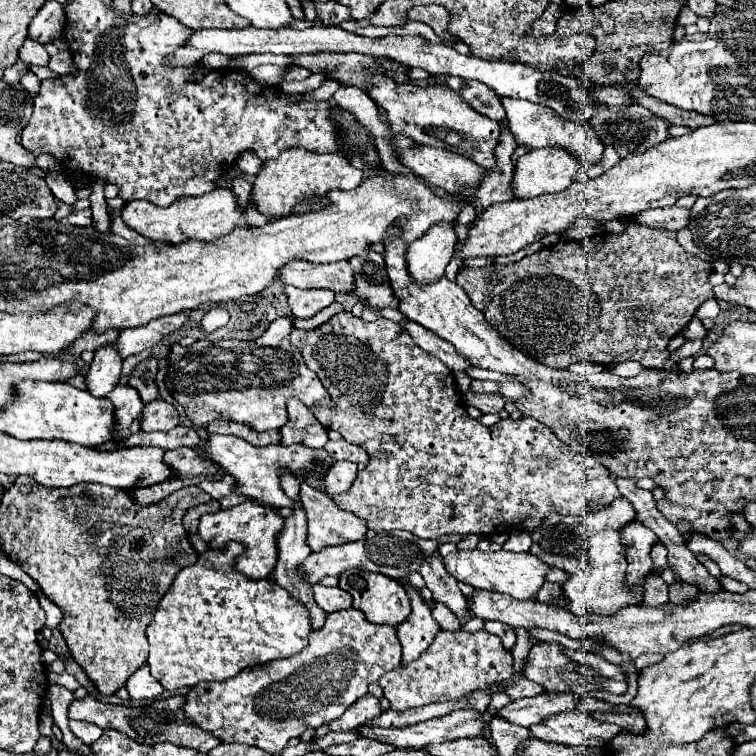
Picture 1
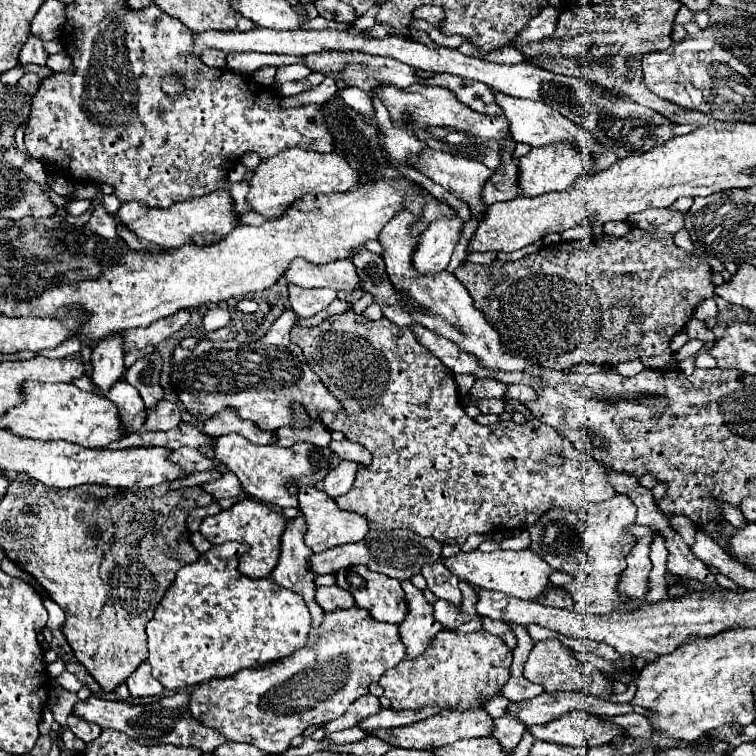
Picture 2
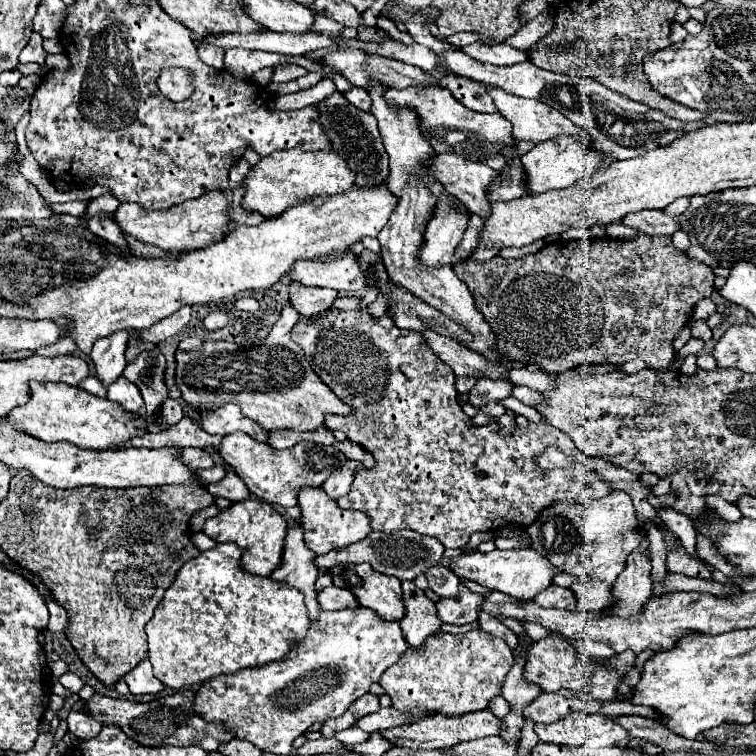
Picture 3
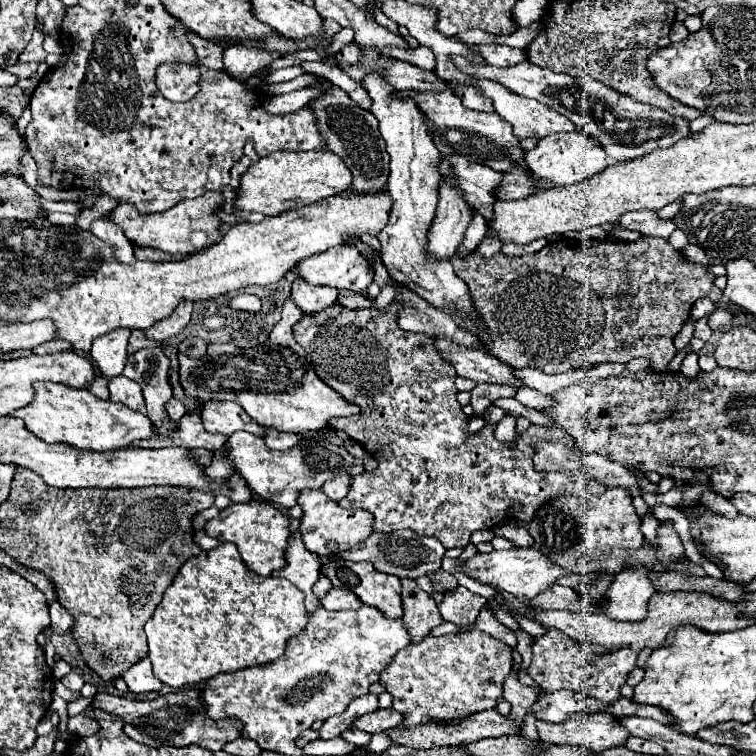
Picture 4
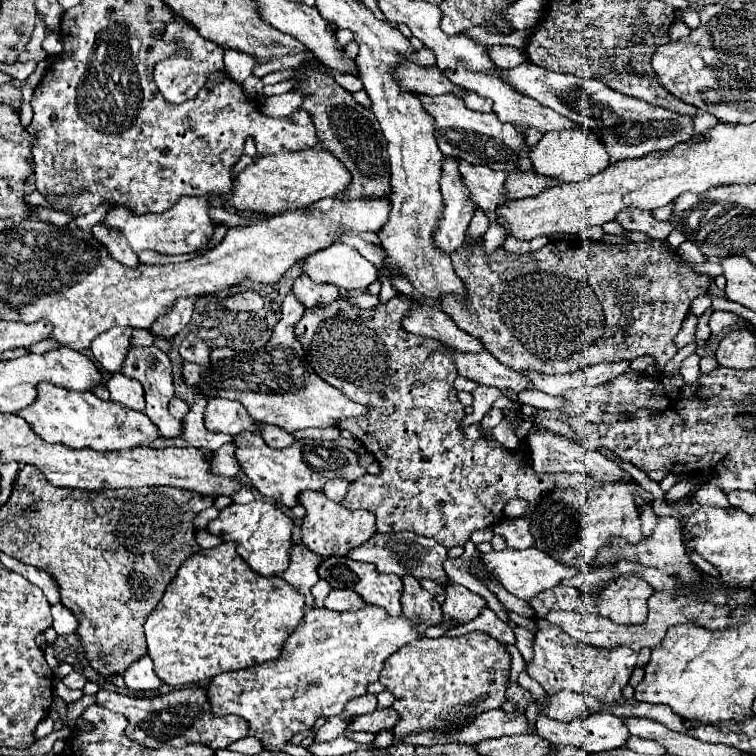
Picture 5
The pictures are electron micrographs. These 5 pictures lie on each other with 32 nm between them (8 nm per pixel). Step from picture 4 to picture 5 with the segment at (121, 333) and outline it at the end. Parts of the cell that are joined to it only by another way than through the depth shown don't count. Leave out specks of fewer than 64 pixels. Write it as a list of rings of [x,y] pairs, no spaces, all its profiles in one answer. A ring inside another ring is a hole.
[[[112,328],[92,342],[90,350],[106,372],[116,374],[122,370],[122,360],[126,358],[132,332],[134,328]]]

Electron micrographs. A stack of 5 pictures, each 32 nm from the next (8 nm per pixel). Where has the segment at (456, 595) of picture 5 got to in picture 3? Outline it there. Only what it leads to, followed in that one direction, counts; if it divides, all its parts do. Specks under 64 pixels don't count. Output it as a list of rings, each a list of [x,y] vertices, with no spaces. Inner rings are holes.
[[[460,586],[460,596],[456,596],[456,600],[442,598],[440,602],[436,602],[438,616],[442,622],[456,624],[456,626],[472,624],[478,620],[480,600],[482,600],[480,594],[474,594],[466,586]]]

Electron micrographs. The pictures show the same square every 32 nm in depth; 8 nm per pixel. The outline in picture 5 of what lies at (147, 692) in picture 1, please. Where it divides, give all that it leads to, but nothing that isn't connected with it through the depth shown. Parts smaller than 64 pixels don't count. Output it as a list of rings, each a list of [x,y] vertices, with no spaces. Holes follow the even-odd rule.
[[[148,654],[124,670],[124,682],[132,690],[156,690],[162,684],[152,668],[152,658]]]

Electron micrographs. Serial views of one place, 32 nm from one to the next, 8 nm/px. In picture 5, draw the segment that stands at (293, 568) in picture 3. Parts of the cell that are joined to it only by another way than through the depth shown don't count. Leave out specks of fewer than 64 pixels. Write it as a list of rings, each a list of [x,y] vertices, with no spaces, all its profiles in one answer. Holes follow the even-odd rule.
[[[292,546],[290,556],[290,568],[280,574],[290,586],[294,586],[298,592],[306,596],[306,606],[314,606],[314,596],[310,594],[310,588],[320,580],[316,574],[316,566],[320,564],[320,556],[316,556],[310,550],[302,550],[302,546]]]

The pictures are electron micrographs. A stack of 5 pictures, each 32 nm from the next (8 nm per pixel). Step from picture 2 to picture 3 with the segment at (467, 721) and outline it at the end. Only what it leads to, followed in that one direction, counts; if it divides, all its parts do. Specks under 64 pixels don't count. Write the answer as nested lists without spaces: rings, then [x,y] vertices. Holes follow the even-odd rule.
[[[480,710],[480,712],[470,712],[464,716],[450,716],[450,718],[448,716],[428,716],[414,724],[384,730],[382,734],[394,746],[404,746],[404,748],[414,748],[414,750],[432,750],[432,748],[448,748],[462,740],[500,736],[500,732],[502,732],[502,718],[498,718],[492,710]]]

